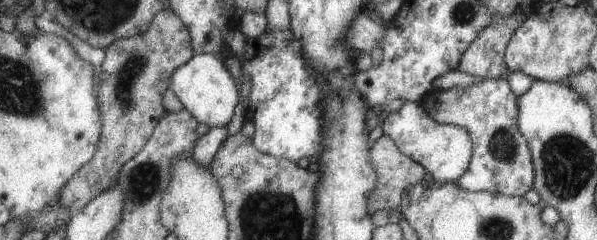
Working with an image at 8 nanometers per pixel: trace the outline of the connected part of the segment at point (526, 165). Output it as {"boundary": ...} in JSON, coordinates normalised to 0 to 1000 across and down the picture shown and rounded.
{"boundary":[[[809,321],[801,350],[722,375],[698,429],[727,508],[779,542],[791,608],[782,708],[762,763],[781,796],[819,796],[874,821],[893,779],[893,667],[879,567],[868,546],[866,396],[844,325]]]}

